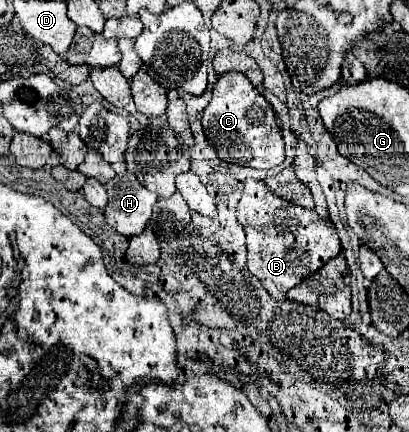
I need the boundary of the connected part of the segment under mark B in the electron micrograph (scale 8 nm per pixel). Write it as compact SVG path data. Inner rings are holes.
M279 175L263 181L247 179L235 215L247 235L249 271L277 301L283 301L289 289L297 287L307 275L313 275L323 263L341 251L341 243L331 221L323 221L313 207L291 203L291 199L283 199L283 195L279 195Z

